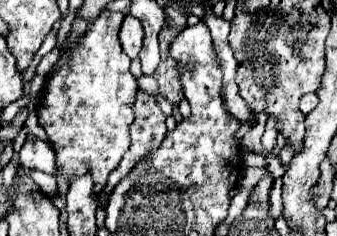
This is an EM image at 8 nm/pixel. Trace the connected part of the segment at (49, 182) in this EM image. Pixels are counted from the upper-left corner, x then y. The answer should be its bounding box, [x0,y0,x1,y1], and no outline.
[26,169,58,197]

